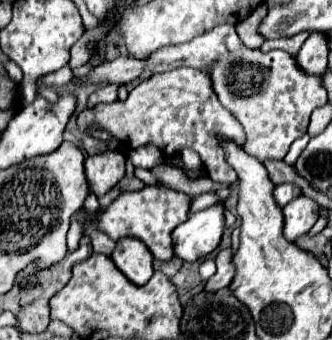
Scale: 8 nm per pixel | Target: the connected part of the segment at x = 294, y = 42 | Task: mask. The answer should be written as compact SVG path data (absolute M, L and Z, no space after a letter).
M302 31L302 33L298 33L298 35L290 37L290 39L264 41L262 47L260 47L260 51L262 51L262 53L268 53L268 51L272 51L272 49L282 49L282 51L286 51L286 53L290 53L290 55L294 57L294 55L298 55L298 51L300 51L302 43L308 39L308 35L310 35L310 31Z

